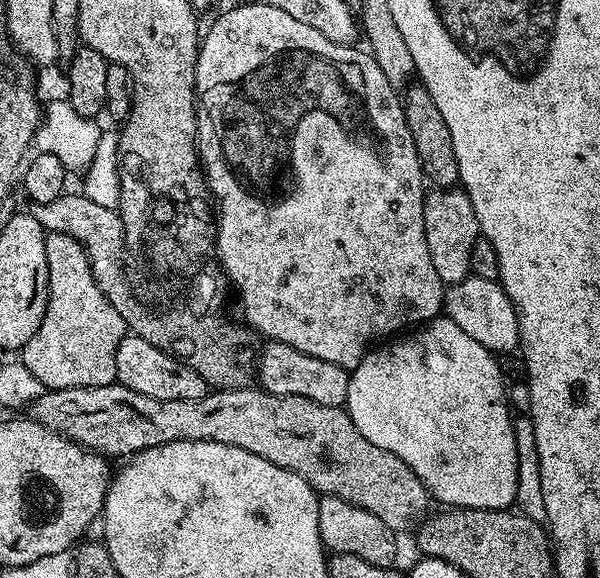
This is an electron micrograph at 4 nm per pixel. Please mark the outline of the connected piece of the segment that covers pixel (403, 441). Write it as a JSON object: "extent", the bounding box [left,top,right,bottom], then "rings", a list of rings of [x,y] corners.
{"extent":[346,315,518,509],"rings":[[[446,315],[433,317],[413,333],[416,334],[405,341],[373,348],[365,353],[358,367],[351,370],[346,408],[350,419],[354,419],[354,427],[358,427],[374,447],[398,455],[398,459],[422,479],[429,494],[441,501],[441,506],[508,509],[518,491],[518,443],[515,442],[514,413],[508,403],[506,381],[500,378],[497,354],[482,347],[478,339],[470,339],[470,335]]]}

